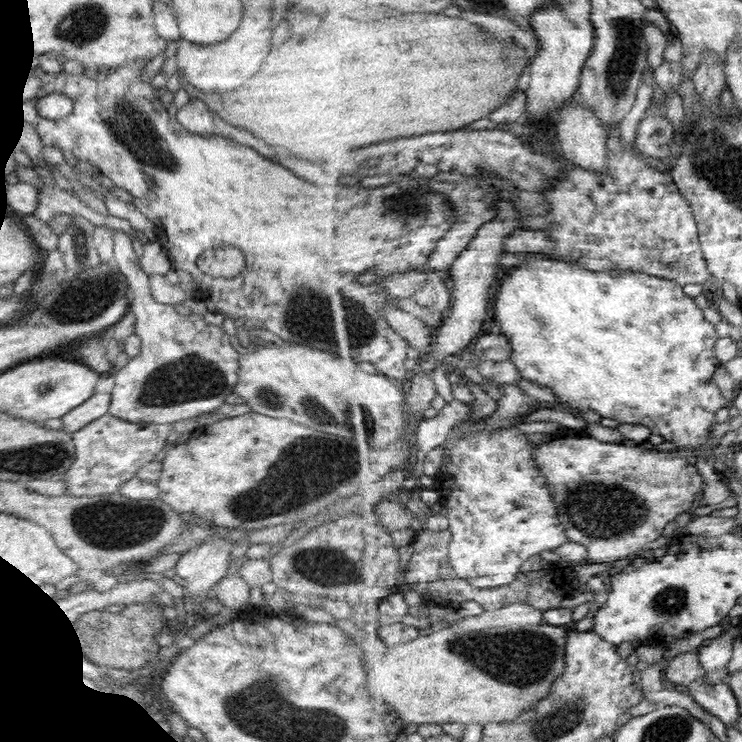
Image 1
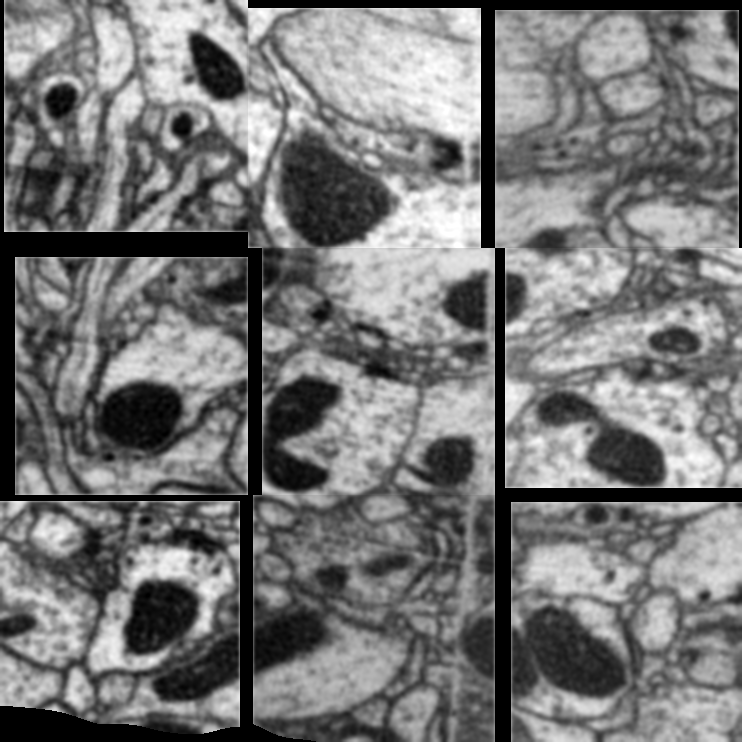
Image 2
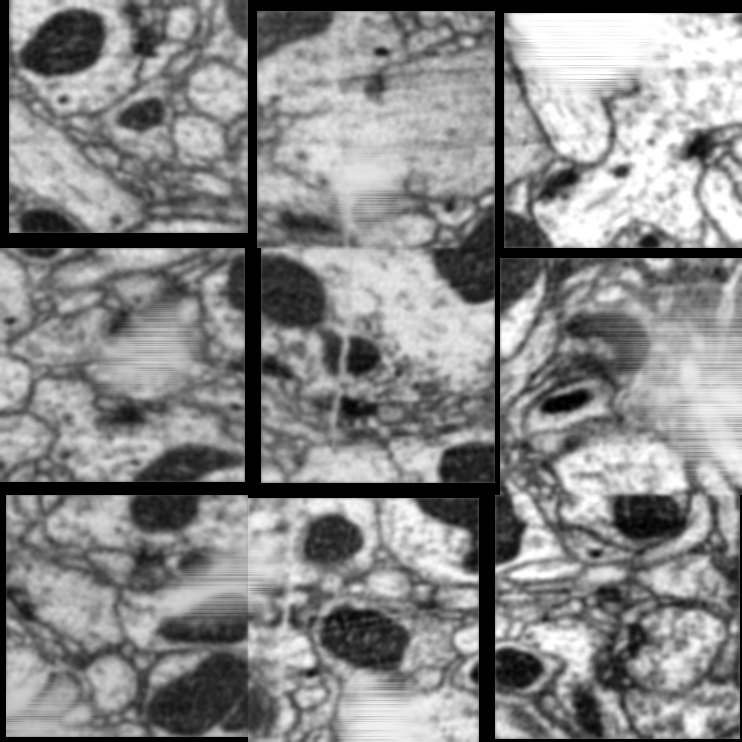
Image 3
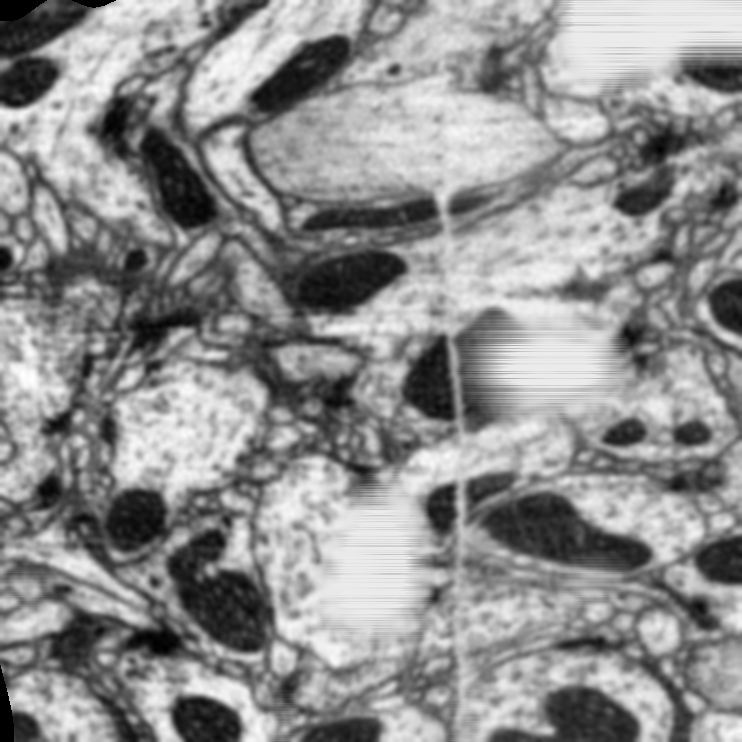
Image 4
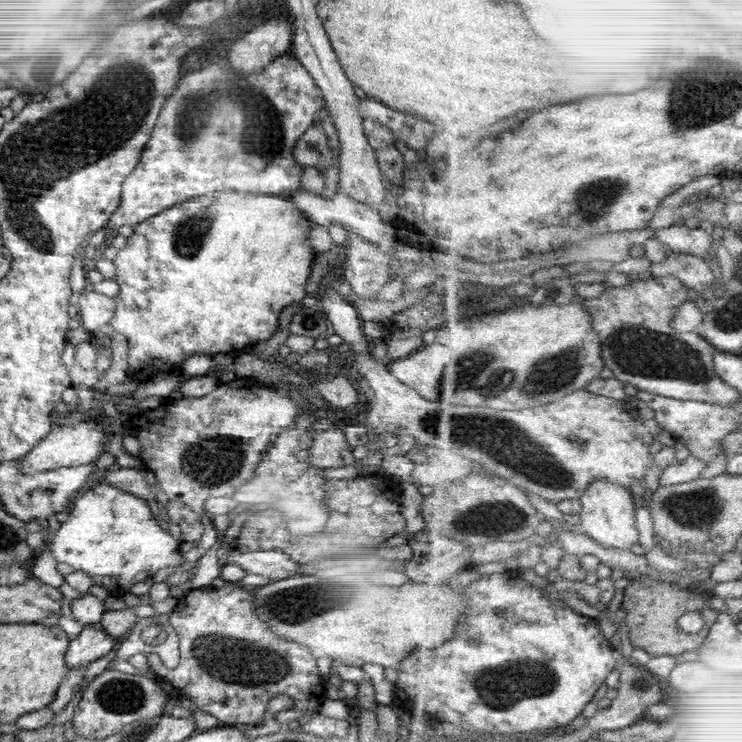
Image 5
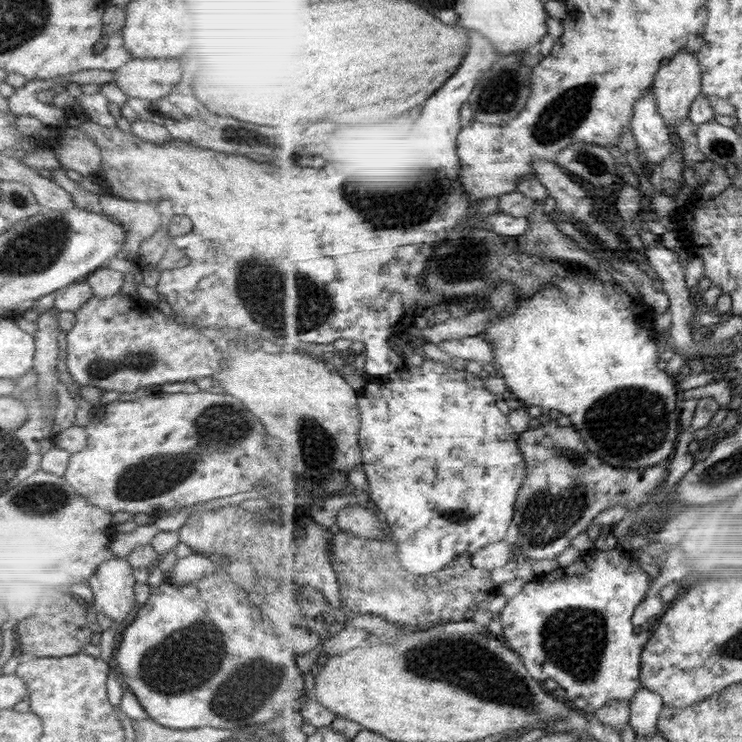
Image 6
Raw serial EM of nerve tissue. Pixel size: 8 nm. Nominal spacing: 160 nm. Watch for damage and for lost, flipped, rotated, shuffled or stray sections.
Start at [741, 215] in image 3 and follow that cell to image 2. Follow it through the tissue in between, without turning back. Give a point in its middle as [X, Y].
[114, 53]

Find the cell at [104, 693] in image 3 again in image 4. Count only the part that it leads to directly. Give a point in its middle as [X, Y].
[660, 630]

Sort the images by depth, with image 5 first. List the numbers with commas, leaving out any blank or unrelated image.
5, 1, 4, 6, 2, 3

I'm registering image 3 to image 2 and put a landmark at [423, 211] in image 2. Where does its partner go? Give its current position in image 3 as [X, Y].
[389, 257]

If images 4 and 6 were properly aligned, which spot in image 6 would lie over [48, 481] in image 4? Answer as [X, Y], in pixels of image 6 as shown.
[714, 370]

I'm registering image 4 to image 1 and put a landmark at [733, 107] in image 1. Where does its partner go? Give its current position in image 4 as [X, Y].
[56, 216]

